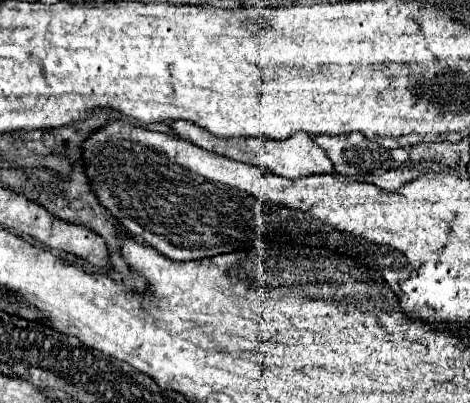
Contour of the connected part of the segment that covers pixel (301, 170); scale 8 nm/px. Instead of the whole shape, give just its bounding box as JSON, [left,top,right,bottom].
[170,120,332,178]

